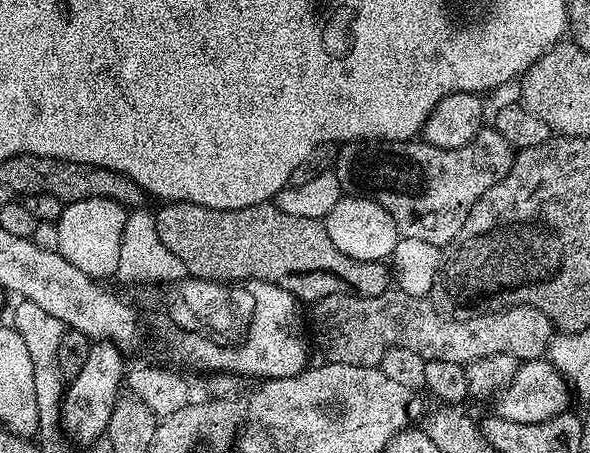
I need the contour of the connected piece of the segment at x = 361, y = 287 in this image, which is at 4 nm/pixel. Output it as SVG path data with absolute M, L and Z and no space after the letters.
M166 202L161 207L153 213L156 232L164 246L180 262L184 262L187 273L195 280L250 280L259 284L275 284L295 296L299 302L313 302L321 300L323 296L376 298L376 294L384 294L391 287L392 276L383 261L357 260L348 258L348 254L340 254L340 250L332 246L332 238L328 238L323 221L284 214L277 203L267 202L240 210L212 210L208 206L196 206L188 202Z

